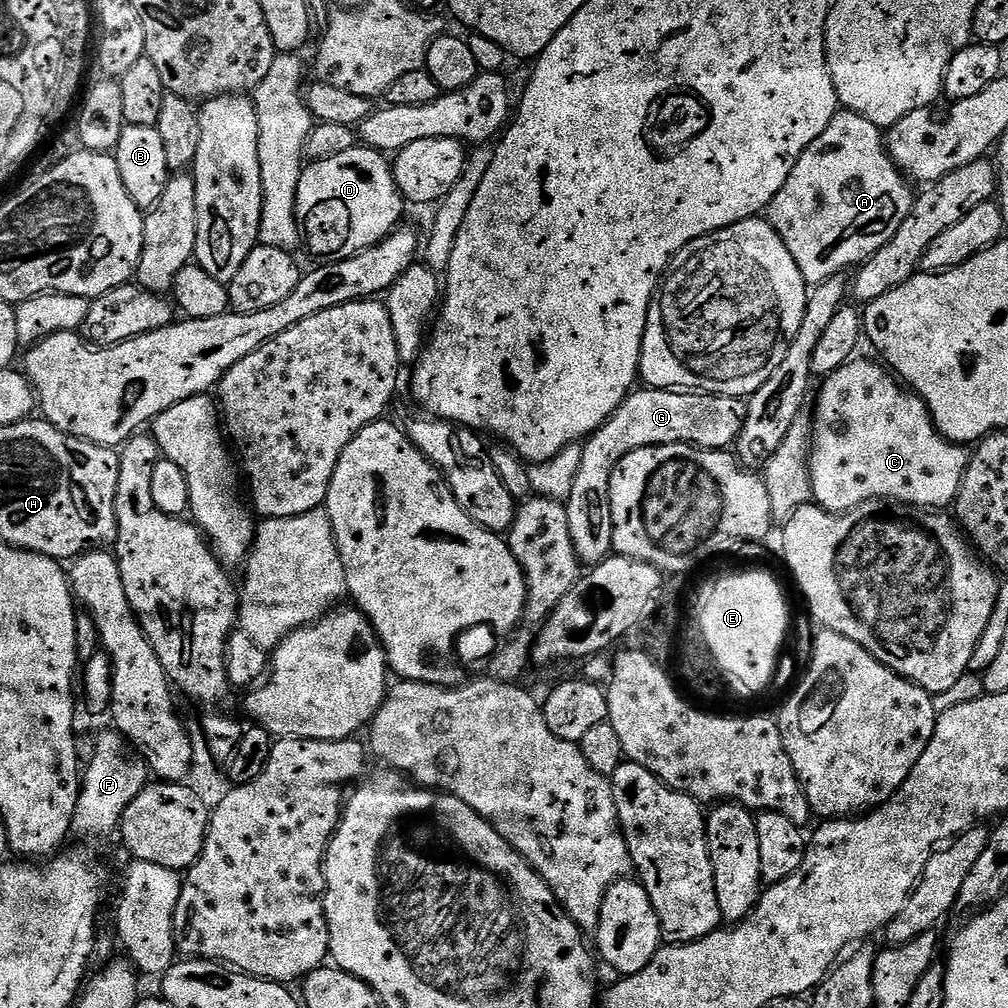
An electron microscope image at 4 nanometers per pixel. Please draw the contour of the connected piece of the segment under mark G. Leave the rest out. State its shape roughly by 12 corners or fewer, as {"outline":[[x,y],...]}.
{"outline":[[647,386],[582,444],[566,507],[581,565],[613,555],[608,487],[656,444],[728,450],[739,396]]}

